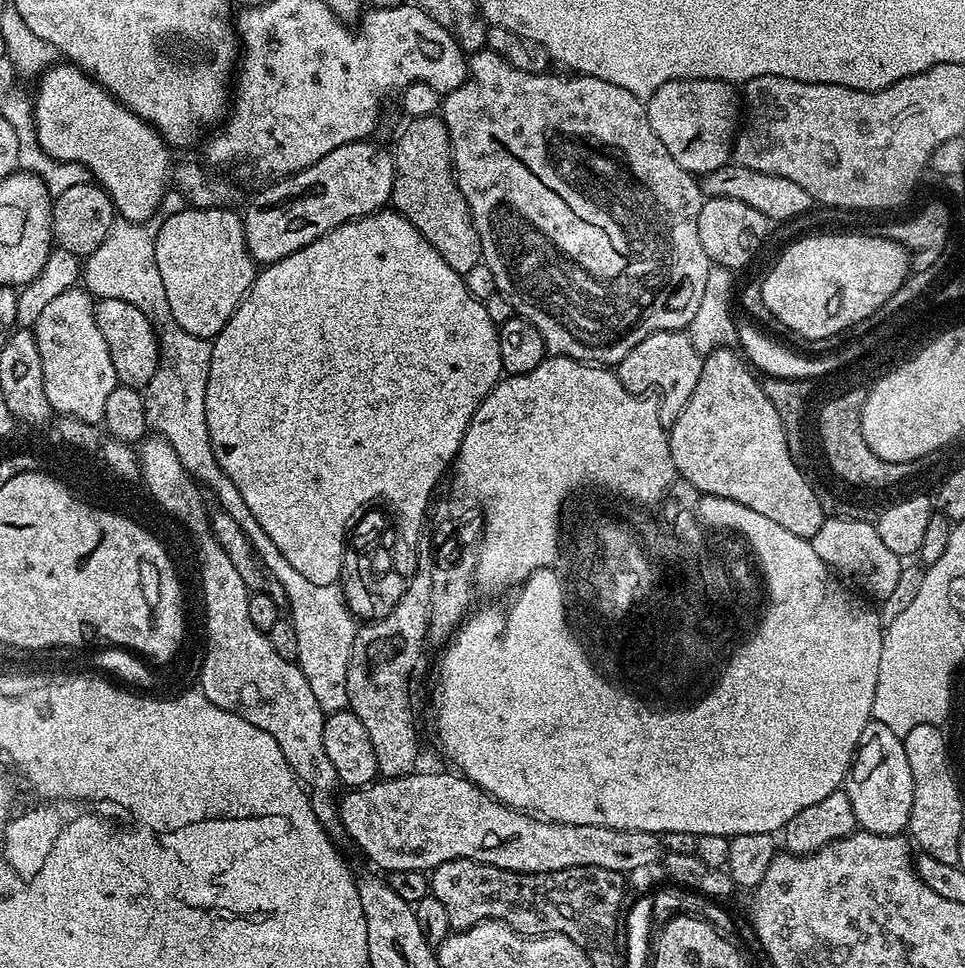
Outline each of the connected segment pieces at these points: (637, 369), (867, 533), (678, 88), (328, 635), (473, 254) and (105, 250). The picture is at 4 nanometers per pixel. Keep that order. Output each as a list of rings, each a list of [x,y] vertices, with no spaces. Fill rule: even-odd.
[[[687,331],[655,332],[638,342],[638,346],[634,346],[634,350],[615,365],[614,371],[627,392],[648,394],[651,388],[664,392],[664,401],[661,399],[658,407],[661,421],[670,426],[680,417],[680,411],[698,386],[701,363],[702,354],[692,345]]]
[[[828,518],[818,530],[818,534],[812,536],[810,543],[814,554],[818,554],[818,558],[822,558],[822,562],[828,565],[837,577],[845,581],[853,580],[858,587],[865,588],[872,596],[886,597],[890,590],[894,590],[894,586],[898,586],[901,557],[895,556],[882,543],[882,538],[878,538],[875,524],[845,518]]]
[[[671,80],[663,84],[653,96],[647,97],[650,126],[683,172],[703,174],[723,168],[729,163],[734,133],[738,128],[738,100],[732,97],[728,88],[731,87],[722,80]]]
[[[163,332],[168,335],[168,342],[162,346],[163,363],[156,371],[156,377],[150,381],[144,392],[144,405],[148,415],[148,427],[157,436],[161,436],[174,448],[185,471],[193,480],[199,482],[209,493],[216,495],[219,507],[238,526],[252,544],[252,549],[260,557],[264,567],[280,583],[284,591],[286,608],[289,608],[290,619],[298,634],[298,654],[296,660],[302,674],[310,684],[318,705],[324,713],[342,712],[348,708],[346,678],[350,662],[351,648],[354,646],[358,621],[346,606],[344,594],[339,583],[315,584],[303,574],[298,574],[290,562],[270,542],[270,534],[258,526],[250,506],[242,502],[238,486],[218,466],[216,455],[210,443],[210,434],[206,424],[206,382],[210,374],[212,345],[206,348],[184,348],[176,332]]]
[[[439,115],[413,116],[407,121],[400,141],[394,147],[396,177],[392,183],[391,203],[395,211],[411,222],[413,229],[438,254],[452,272],[461,274],[482,263],[482,242],[472,221],[466,198],[456,184],[452,170],[452,147],[448,131]]]
[[[123,218],[115,219],[106,242],[102,242],[102,246],[83,263],[83,287],[100,300],[106,297],[118,298],[119,301],[130,302],[149,314],[165,311],[168,303],[162,276],[158,273],[155,249],[156,231],[153,225]]]

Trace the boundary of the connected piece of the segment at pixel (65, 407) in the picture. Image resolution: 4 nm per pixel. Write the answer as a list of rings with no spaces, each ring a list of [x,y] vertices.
[[[79,287],[58,294],[58,298],[53,298],[46,310],[42,310],[34,331],[42,358],[44,393],[53,413],[99,425],[104,418],[106,398],[110,398],[118,381],[110,350],[106,350],[106,338],[102,338],[102,330],[98,330],[93,297]]]

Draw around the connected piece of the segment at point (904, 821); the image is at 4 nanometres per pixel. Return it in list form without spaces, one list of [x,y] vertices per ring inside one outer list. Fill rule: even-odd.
[[[873,719],[868,721],[862,730],[860,743],[856,745],[856,755],[848,769],[846,791],[850,798],[850,806],[854,806],[856,823],[863,831],[894,836],[907,829],[912,805],[912,771],[906,758],[903,739],[896,736],[894,730],[890,730],[890,726],[882,726],[882,722]]]

